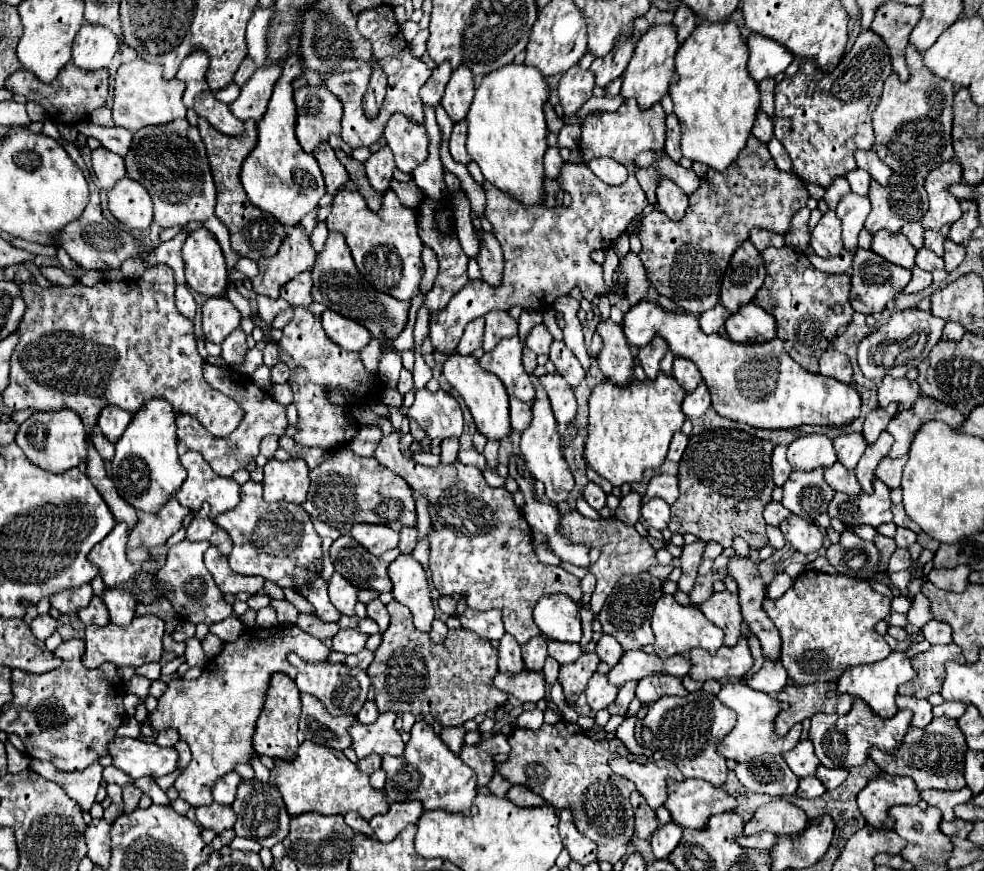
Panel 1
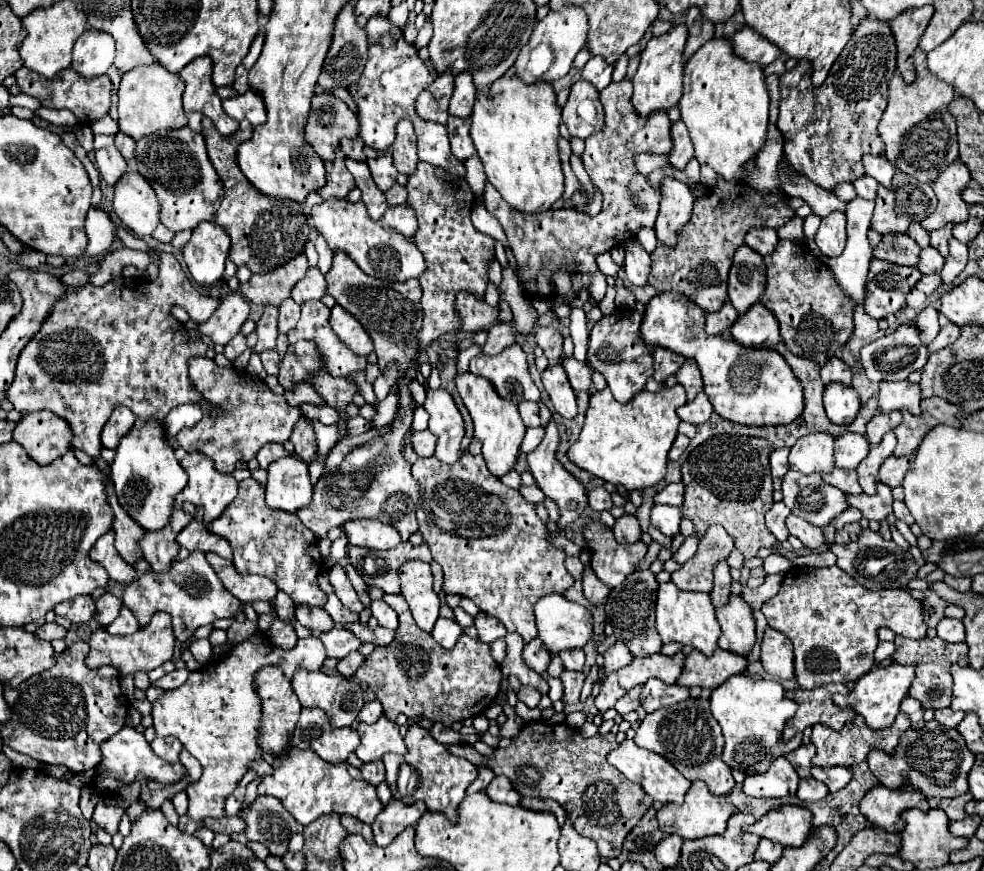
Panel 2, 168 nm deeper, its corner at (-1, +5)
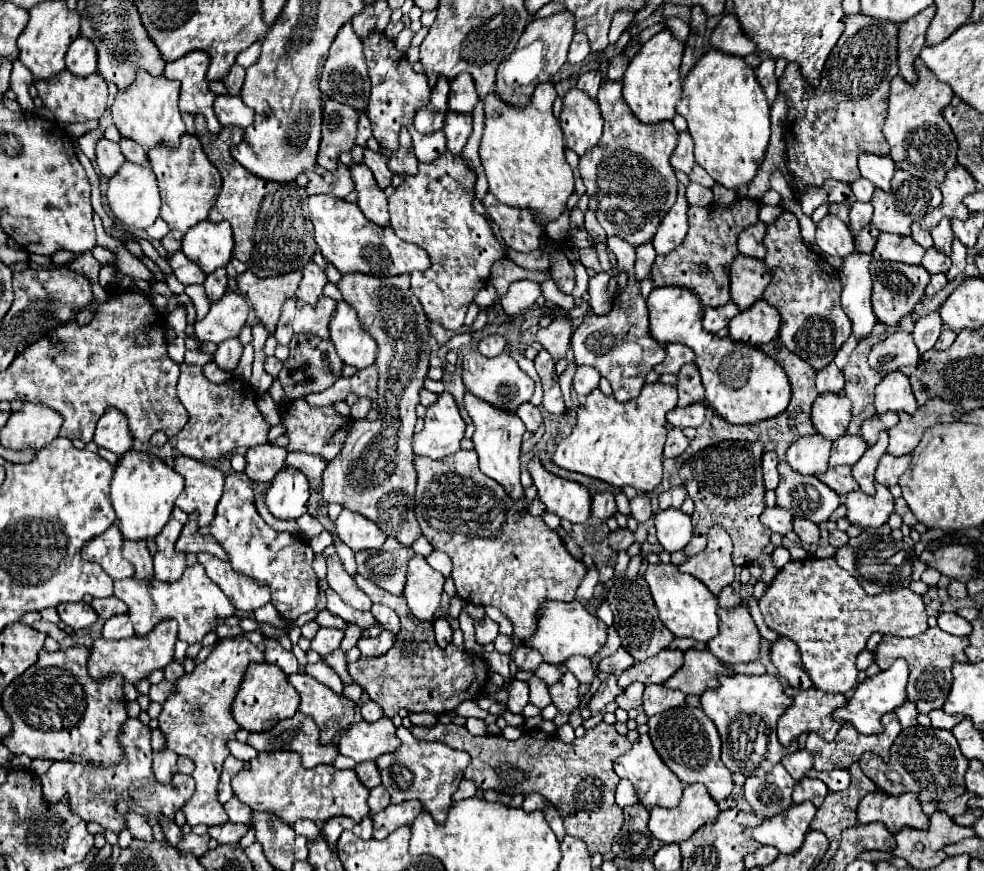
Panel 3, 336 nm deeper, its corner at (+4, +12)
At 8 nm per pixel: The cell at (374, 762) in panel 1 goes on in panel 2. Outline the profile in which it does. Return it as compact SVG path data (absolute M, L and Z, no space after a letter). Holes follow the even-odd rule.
M382 760L366 762L360 770L362 770L362 778L364 778L366 782L372 782L374 786L384 780L384 764L382 764Z

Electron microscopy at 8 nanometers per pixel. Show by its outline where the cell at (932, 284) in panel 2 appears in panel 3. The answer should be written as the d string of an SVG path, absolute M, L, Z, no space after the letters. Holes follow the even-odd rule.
M945 273L931 275L931 283L929 283L929 287L927 287L927 295L929 295L929 297L935 295L935 293L941 291L945 285L947 285L947 277L945 277Z

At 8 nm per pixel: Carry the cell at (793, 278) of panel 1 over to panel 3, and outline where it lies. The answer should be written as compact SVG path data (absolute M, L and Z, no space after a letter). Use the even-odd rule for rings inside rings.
M783 211L777 221L767 227L765 247L765 265L773 279L763 293L763 299L781 313L779 339L815 371L821 371L833 361L841 345L851 335L851 319L841 307L839 275L835 269L831 273L831 265L803 243L799 221L791 211Z

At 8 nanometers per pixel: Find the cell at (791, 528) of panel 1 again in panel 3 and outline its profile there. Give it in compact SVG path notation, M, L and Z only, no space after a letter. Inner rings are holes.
M795 517L795 523L793 523L793 531L799 535L799 539L805 543L805 545L813 545L819 541L819 527L807 519L801 519L801 517Z

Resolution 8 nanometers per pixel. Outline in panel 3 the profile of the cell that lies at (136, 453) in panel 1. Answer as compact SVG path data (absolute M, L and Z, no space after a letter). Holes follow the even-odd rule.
M129 451L129 455L123 455L119 465L115 467L115 475L111 481L111 505L115 509L123 537L131 541L155 539L165 523L171 519L175 499L181 495L181 491L181 475L167 467L165 461L139 451Z

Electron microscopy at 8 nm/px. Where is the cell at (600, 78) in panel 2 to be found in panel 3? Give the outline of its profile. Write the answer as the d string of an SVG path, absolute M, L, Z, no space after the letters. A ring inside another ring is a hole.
M589 71L589 73L583 73L577 81L577 89L585 91L591 99L597 97L597 89L601 85L601 73L599 71Z

